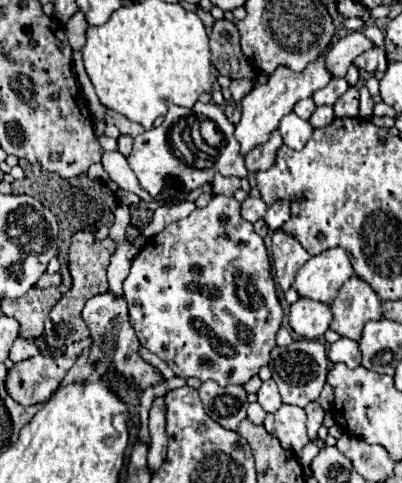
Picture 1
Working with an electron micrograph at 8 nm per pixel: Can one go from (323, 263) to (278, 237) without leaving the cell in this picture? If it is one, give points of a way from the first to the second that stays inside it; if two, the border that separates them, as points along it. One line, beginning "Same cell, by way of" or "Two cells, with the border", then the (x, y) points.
Two cells, with the border (292, 287), (293, 282), (295, 281), (295, 276), (299, 271), (299, 268), (301, 268), (301, 266), (303, 266), (305, 262), (308, 262), (312, 257)

